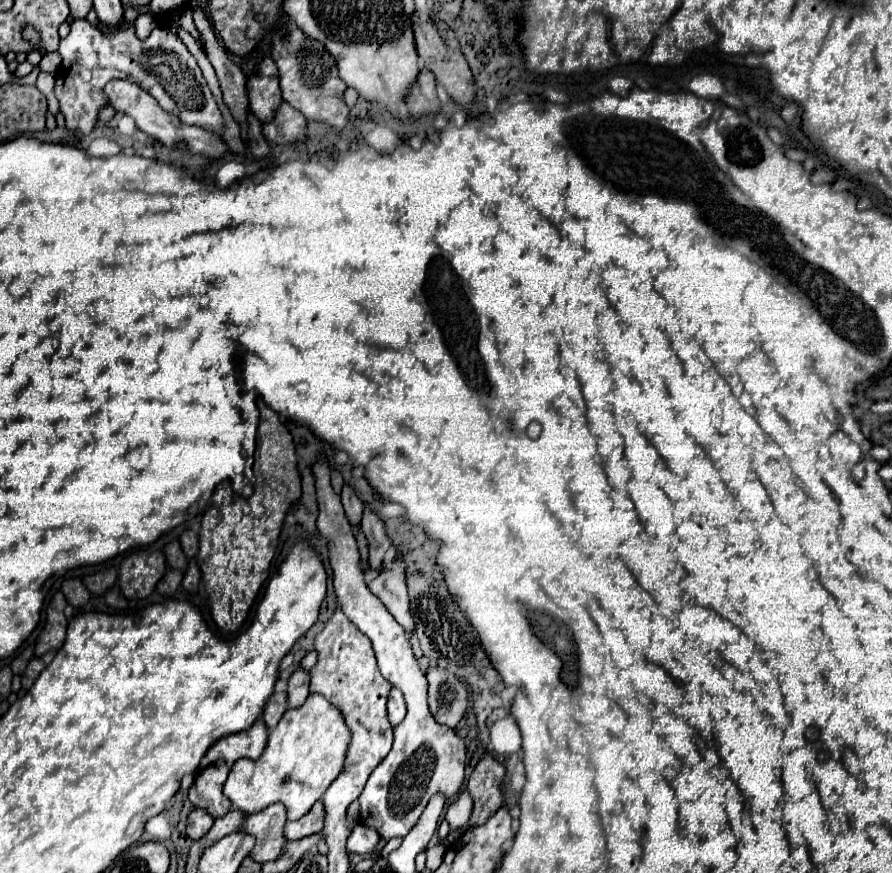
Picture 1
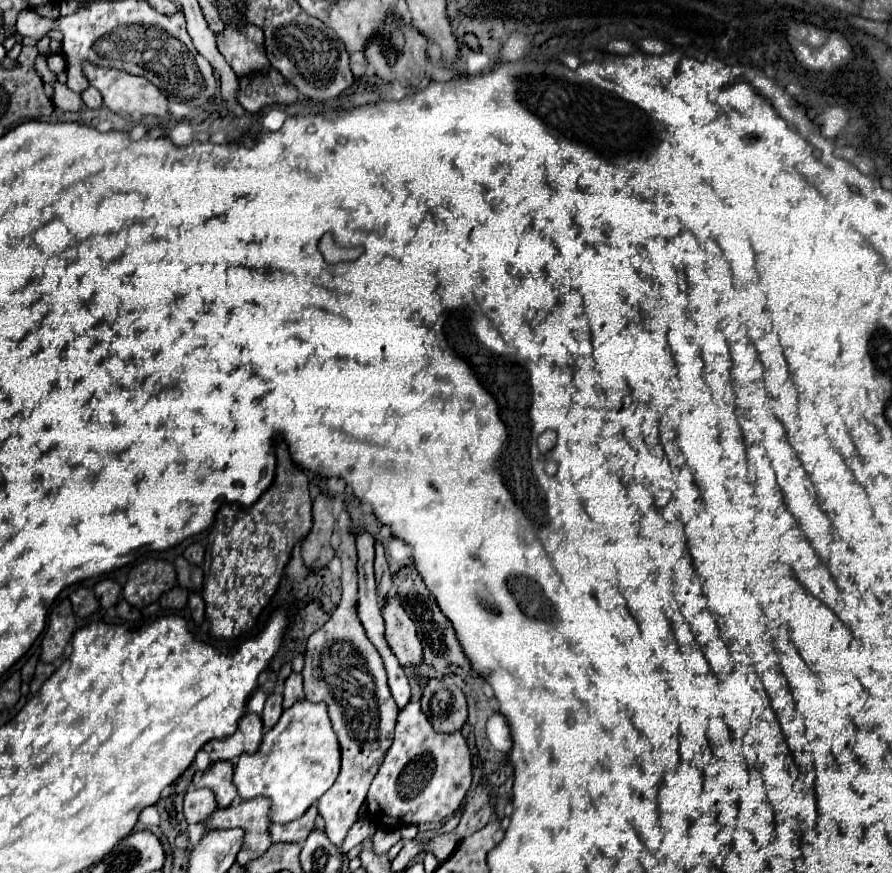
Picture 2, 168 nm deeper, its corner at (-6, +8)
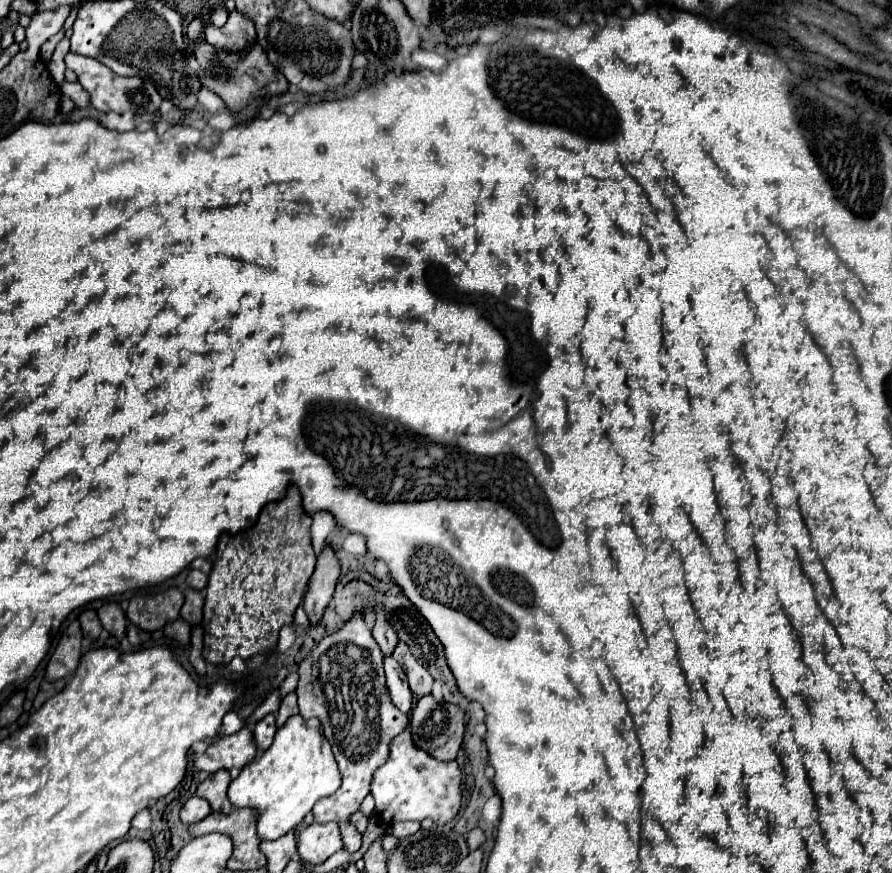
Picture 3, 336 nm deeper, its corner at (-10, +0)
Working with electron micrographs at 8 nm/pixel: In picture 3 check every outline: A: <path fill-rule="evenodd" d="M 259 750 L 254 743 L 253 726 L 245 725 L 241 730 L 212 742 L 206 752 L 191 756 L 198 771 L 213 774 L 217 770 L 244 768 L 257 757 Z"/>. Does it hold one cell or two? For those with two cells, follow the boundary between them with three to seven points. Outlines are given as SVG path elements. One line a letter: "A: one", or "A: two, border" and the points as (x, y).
A: one

